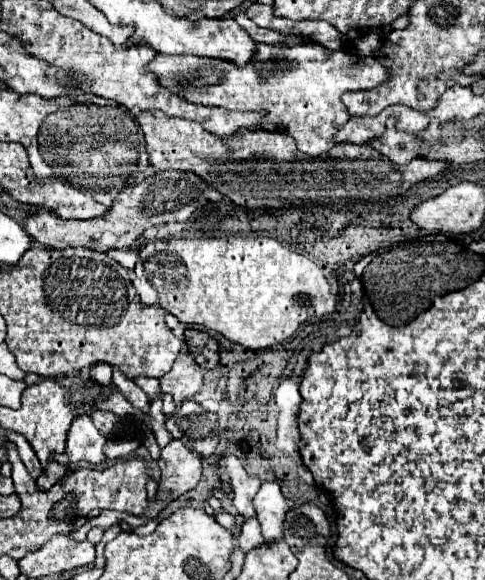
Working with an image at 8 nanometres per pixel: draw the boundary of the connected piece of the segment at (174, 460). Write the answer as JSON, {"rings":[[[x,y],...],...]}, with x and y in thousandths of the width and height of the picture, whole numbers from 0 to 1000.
{"rings":[[[355,757],[355,760],[334,774],[334,788],[330,788],[330,795],[326,795],[326,805],[330,805],[330,812],[334,812],[334,819],[330,819],[330,833],[326,833],[326,850],[322,850],[322,860],[305,867],[305,874],[301,874],[301,881],[297,881],[293,891],[276,891],[276,888],[264,888],[264,884],[239,884],[239,881],[214,881],[210,888],[181,895],[181,902],[177,902],[169,912],[153,916],[153,919],[148,919],[148,929],[153,929],[153,933],[173,933],[173,922],[177,922],[190,909],[214,909],[214,912],[219,912],[219,909],[235,905],[239,898],[260,898],[260,902],[272,905],[272,909],[280,909],[280,905],[297,905],[301,898],[326,891],[326,884],[330,884],[334,878],[342,878],[346,867],[355,867],[359,860],[367,860],[371,853],[396,847],[396,843],[408,836],[412,822],[416,822],[416,802],[412,802],[412,791],[408,791],[408,788],[404,788],[404,784],[375,764],[375,760],[367,760],[367,757]]]}

